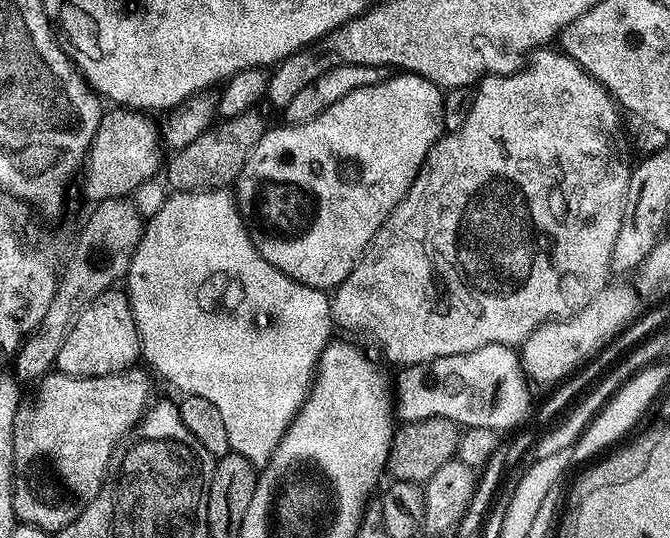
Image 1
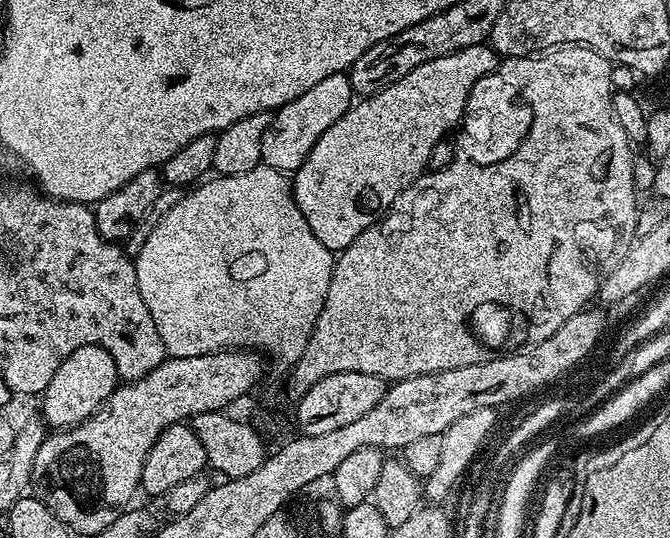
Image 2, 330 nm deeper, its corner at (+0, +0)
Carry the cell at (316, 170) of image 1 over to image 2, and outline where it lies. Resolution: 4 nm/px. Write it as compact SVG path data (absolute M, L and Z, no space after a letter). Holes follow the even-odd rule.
M487 43L470 46L461 52L446 54L442 58L434 58L434 62L426 62L418 66L418 70L410 70L406 78L386 86L378 94L353 103L349 112L310 150L306 162L294 173L291 181L292 194L296 204L302 210L306 222L310 222L310 230L333 254L339 254L349 248L374 222L378 222L390 210L390 206L398 198L402 190L406 190L416 179L423 176L430 154L434 154L434 146L449 135L448 131L459 125L464 116L466 98L470 98L470 90L474 90L474 82L495 70L498 63L498 53Z

